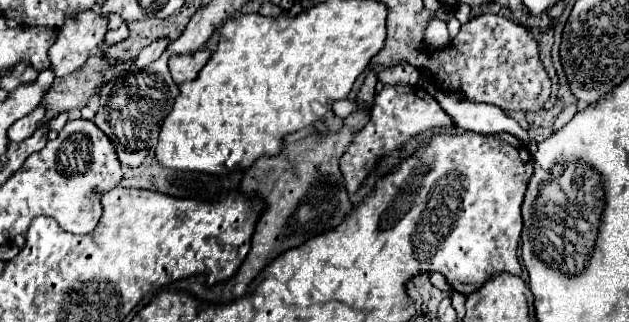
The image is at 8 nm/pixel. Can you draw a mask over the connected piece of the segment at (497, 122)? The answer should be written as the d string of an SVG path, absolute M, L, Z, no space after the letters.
M437 93L435 99L445 109L445 113L449 113L449 117L455 121L455 125L461 129L469 129L469 131L483 133L483 135L493 135L493 133L505 131L505 133L519 137L525 143L529 143L529 139L531 139L527 131L523 131L505 111L501 111L495 105L471 103L465 97L461 97L459 93L455 93L455 95Z

